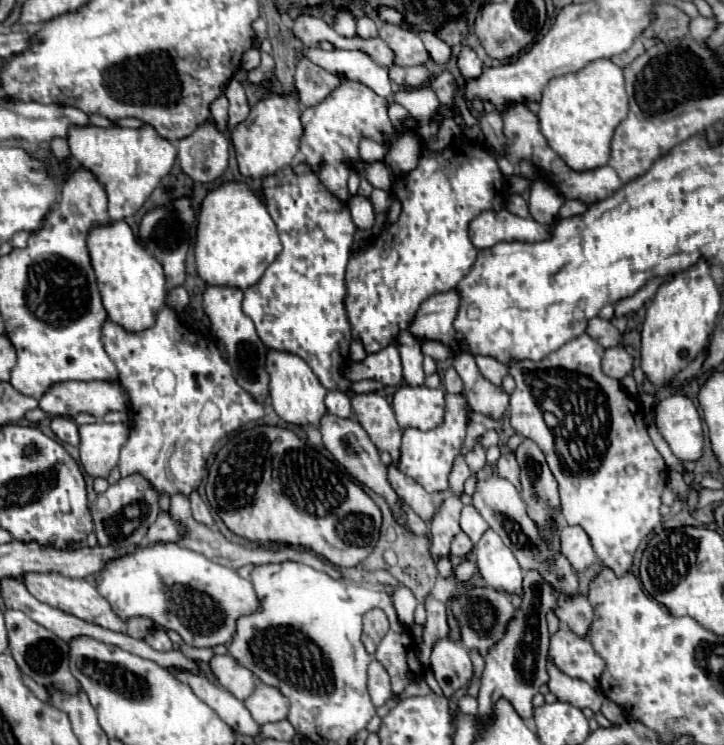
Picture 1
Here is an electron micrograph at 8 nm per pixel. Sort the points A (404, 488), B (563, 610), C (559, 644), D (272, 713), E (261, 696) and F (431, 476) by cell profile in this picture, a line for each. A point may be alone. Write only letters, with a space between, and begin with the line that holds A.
A
B
C
D E
F

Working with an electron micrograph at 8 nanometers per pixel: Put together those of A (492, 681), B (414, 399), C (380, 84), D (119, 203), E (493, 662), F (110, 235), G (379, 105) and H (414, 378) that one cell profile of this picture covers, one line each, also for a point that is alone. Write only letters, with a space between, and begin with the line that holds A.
A E
B
C
D
F
G
H

